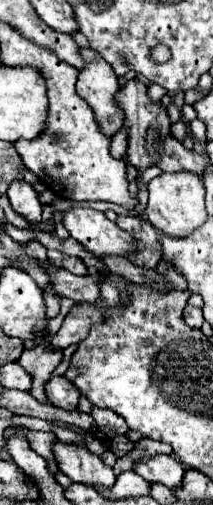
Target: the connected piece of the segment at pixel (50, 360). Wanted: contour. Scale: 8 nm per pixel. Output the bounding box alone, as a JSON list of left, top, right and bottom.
[16,336,62,402]

